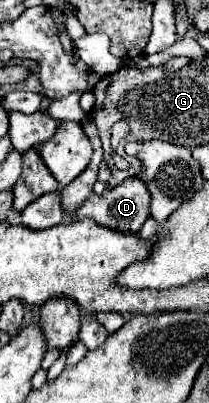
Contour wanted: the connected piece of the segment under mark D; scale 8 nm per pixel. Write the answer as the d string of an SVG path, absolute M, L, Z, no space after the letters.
M129 177L121 185L105 189L101 195L91 193L87 203L79 207L75 221L91 217L111 229L139 231L149 217L149 205L151 197L145 183L137 177Z

